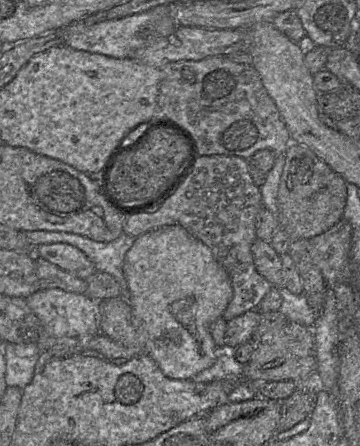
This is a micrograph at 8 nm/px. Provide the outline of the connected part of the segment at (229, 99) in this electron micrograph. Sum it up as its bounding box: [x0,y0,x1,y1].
[157,56,291,160]

